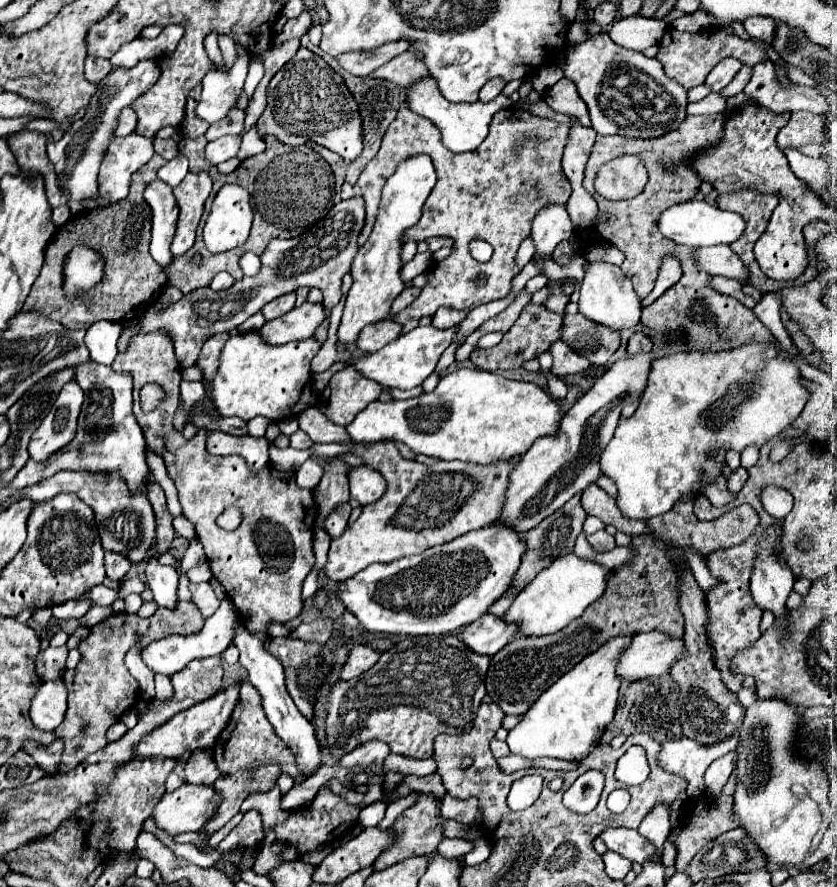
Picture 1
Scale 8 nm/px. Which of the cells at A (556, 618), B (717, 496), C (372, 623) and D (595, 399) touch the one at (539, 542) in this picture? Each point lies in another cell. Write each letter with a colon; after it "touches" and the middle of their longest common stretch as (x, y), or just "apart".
A: touches (544, 569)
B: apart
C: touches (518, 567)
D: touches (558, 509)

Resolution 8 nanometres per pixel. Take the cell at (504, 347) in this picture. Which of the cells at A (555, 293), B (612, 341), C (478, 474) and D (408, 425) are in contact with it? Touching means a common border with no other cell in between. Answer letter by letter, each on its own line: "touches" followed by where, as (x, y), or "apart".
A: touches (551, 310)
B: touches (561, 327)
C: apart
D: touches (487, 370)

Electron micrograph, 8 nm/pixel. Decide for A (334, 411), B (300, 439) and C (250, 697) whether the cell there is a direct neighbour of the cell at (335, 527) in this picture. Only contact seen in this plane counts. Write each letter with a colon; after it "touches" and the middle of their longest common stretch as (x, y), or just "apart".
A: apart
B: apart
C: apart

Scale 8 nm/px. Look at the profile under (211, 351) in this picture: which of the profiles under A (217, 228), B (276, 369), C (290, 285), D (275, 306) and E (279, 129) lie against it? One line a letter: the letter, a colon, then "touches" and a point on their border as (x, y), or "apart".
A: apart
B: touches (218, 361)
C: touches (205, 341)
D: apart
E: apart

